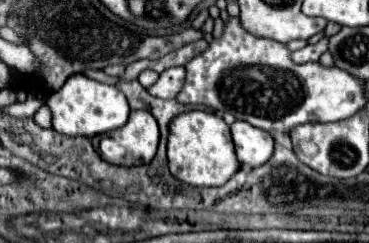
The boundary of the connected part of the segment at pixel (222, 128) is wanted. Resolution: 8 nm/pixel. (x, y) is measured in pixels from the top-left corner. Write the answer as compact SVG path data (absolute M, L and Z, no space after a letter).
M188 111L172 121L168 137L168 163L170 173L192 187L220 187L240 169L230 127L222 117L208 111Z

